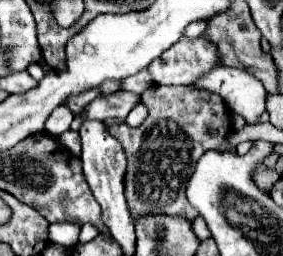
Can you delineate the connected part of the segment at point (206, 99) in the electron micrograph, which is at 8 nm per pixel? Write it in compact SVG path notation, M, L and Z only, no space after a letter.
M153 86L143 92L143 104L149 108L149 116L141 126L107 126L127 154L125 198L131 218L161 214L193 220L197 214L187 204L185 188L195 162L207 150L233 150L225 142L225 136L231 132L227 106L219 94L195 86Z

